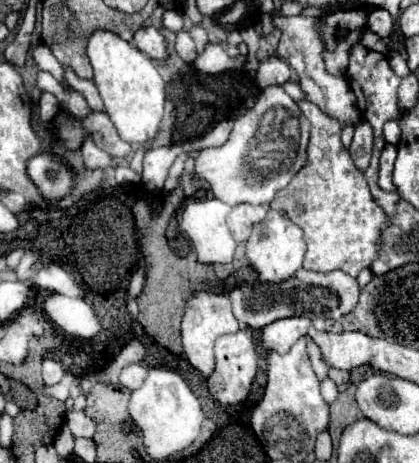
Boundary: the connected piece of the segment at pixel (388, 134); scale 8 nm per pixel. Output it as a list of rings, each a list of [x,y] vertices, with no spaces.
[[[388,121],[384,125],[384,139],[390,143],[390,145],[396,145],[400,141],[400,125],[396,121]]]

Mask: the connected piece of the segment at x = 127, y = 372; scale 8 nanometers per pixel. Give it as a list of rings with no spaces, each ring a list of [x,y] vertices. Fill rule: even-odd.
[[[128,365],[128,367],[122,369],[118,381],[120,381],[124,387],[128,387],[128,389],[138,389],[138,387],[142,385],[146,373],[148,373],[148,369],[142,367],[142,365]]]

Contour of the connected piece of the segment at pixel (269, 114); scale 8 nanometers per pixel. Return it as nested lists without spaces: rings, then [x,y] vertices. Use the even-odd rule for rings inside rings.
[[[268,87],[258,97],[256,105],[234,121],[230,139],[222,147],[212,147],[200,151],[196,157],[196,167],[192,179],[204,179],[212,187],[216,199],[238,205],[268,205],[276,191],[284,189],[296,171],[308,163],[306,147],[310,139],[310,123],[298,105],[284,93],[282,87]],[[252,161],[268,161],[270,169],[252,169]]]

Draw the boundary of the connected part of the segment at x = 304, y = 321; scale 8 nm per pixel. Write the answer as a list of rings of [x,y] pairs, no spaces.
[[[288,317],[274,321],[262,329],[262,345],[268,351],[286,353],[300,337],[304,337],[310,329],[312,321],[308,317]]]

